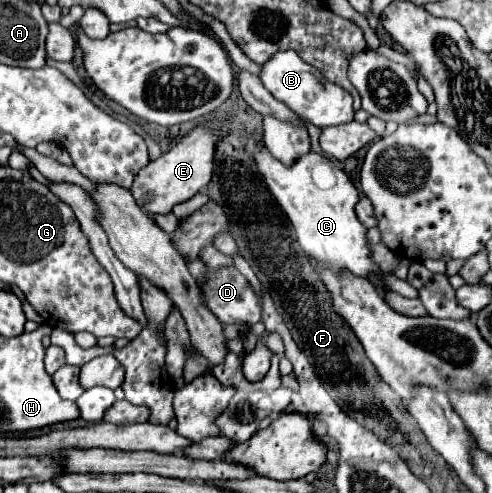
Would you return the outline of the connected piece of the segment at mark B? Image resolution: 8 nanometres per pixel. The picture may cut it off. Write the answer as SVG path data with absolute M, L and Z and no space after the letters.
M293 50L275 52L265 64L261 64L259 80L277 100L287 104L295 114L315 124L317 128L327 128L353 120L353 106L351 106L349 92L323 80L323 76L313 66L303 62Z

